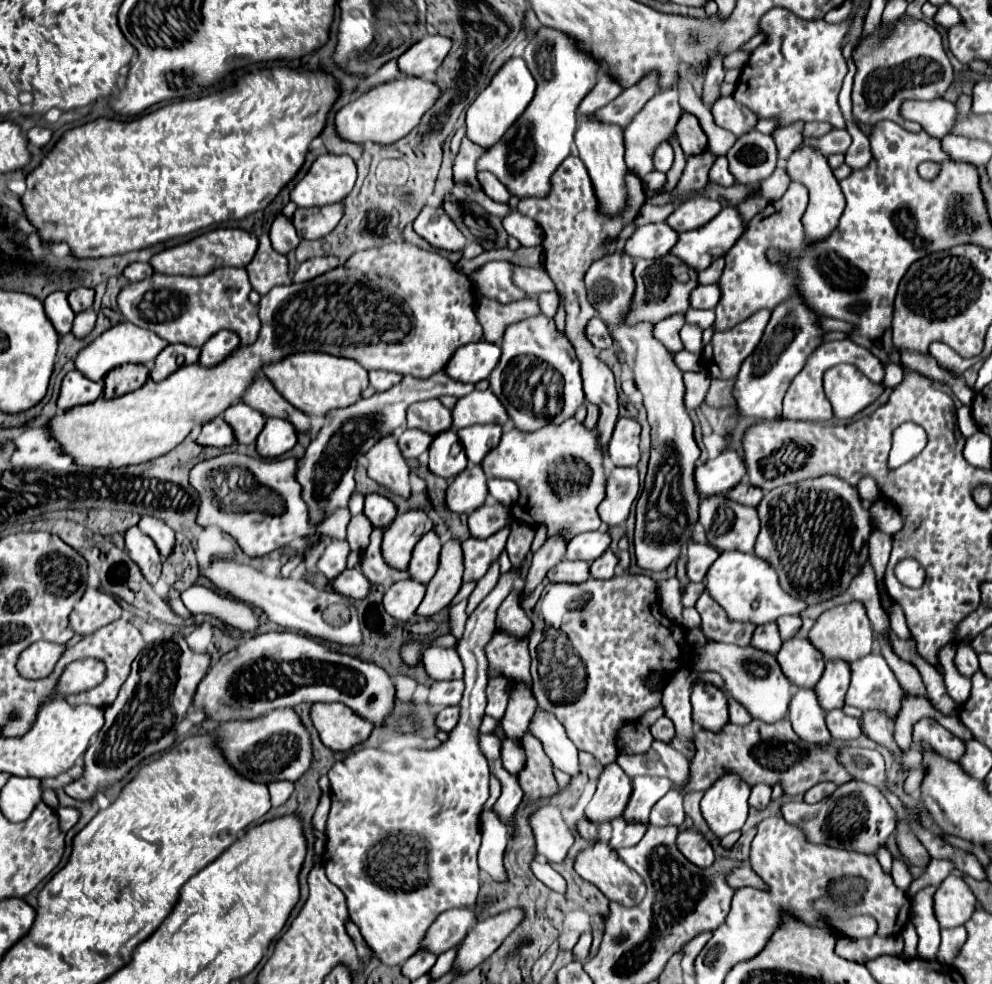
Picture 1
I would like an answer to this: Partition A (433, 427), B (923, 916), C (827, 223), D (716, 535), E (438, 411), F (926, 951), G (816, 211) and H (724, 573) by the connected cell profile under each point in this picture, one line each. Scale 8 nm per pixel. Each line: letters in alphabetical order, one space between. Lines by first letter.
A E
B F
C G
D
H

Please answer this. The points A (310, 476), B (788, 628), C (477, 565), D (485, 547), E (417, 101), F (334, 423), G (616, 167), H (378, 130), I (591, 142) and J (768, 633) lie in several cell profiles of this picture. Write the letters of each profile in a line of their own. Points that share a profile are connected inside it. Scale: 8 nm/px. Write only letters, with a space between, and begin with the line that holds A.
A F
B
C D
E H
G I
J

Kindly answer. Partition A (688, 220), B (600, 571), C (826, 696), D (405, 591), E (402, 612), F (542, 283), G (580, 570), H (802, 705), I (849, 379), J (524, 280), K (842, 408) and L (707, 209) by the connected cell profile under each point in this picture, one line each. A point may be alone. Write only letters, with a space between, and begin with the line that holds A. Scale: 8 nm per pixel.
A L
B
C
D E
F J
G
H
I K

